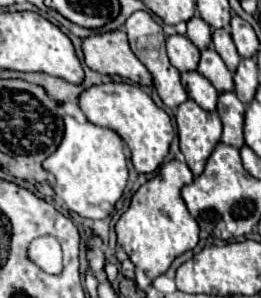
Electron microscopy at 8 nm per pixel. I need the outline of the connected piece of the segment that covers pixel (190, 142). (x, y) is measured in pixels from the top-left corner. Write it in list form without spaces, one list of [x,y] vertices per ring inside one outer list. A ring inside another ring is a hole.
[[[186,100],[176,110],[176,126],[180,138],[180,150],[194,176],[204,170],[204,164],[220,142],[222,124],[216,112],[202,110],[194,100]]]

